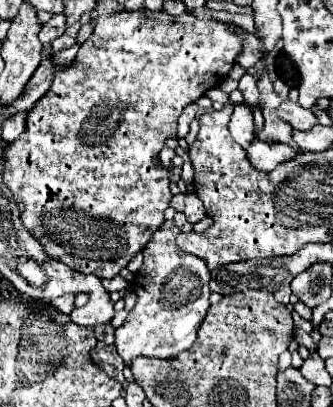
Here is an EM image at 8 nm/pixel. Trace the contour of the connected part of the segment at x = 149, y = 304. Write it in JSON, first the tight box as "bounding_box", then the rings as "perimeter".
{"bounding_box":[115,221,209,363],"perimeter":[[[165,221],[155,237],[143,249],[143,265],[137,271],[135,293],[137,303],[129,311],[125,323],[115,329],[115,349],[125,363],[135,357],[175,357],[195,343],[197,329],[209,309],[209,269],[203,259],[181,251],[175,245],[179,227]]]}

